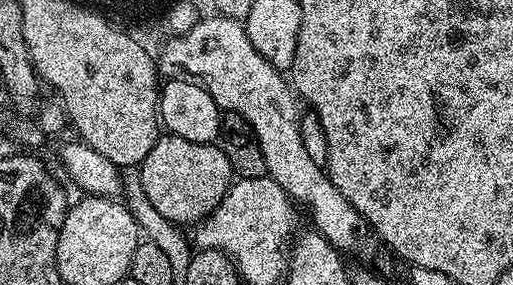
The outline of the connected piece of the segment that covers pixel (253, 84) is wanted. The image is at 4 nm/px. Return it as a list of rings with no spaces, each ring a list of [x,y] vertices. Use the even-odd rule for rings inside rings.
[[[203,16],[199,22],[191,22],[184,29],[183,34],[168,37],[162,43],[157,54],[157,66],[164,75],[186,76],[198,82],[207,89],[209,96],[213,96],[220,111],[241,116],[249,124],[249,128],[255,133],[257,144],[261,144],[261,156],[265,156],[266,176],[276,181],[291,197],[292,202],[298,204],[302,209],[304,206],[311,213],[311,222],[315,225],[312,227],[325,240],[329,240],[331,246],[347,256],[350,256],[351,253],[363,254],[370,248],[371,242],[367,239],[367,234],[369,235],[367,223],[363,221],[357,208],[353,208],[353,204],[349,204],[349,200],[345,200],[345,196],[341,196],[341,192],[335,187],[333,180],[327,176],[326,169],[313,164],[313,160],[301,140],[301,128],[299,127],[301,110],[295,107],[297,98],[284,71],[274,67],[271,61],[253,46],[244,23],[239,18],[237,20]]]

